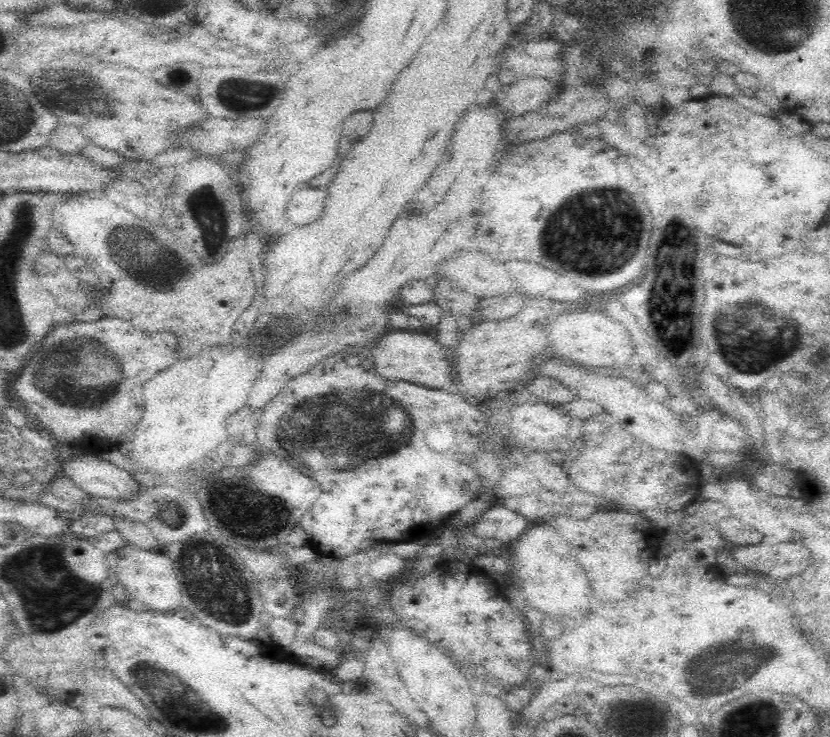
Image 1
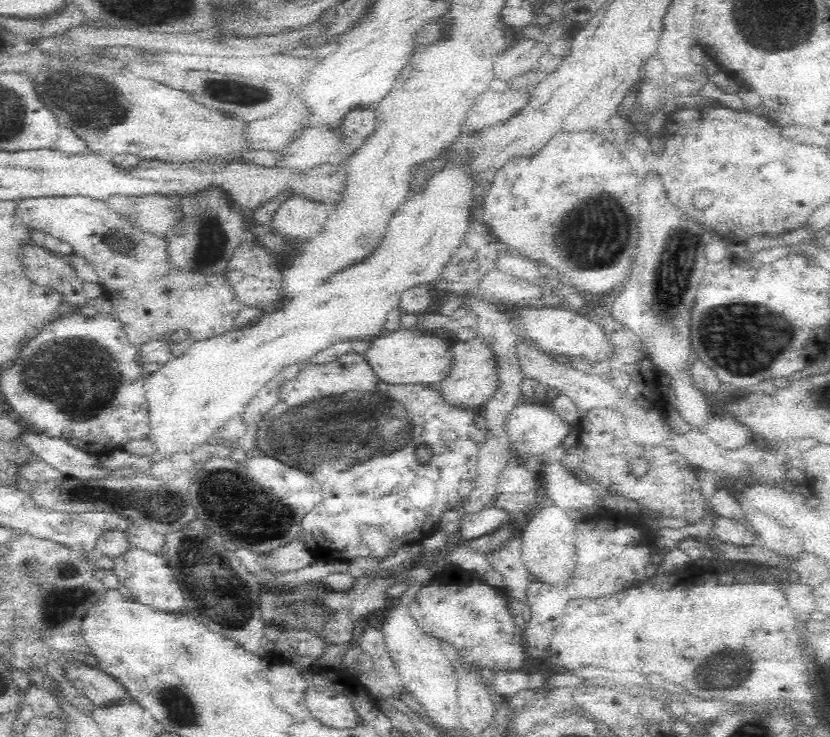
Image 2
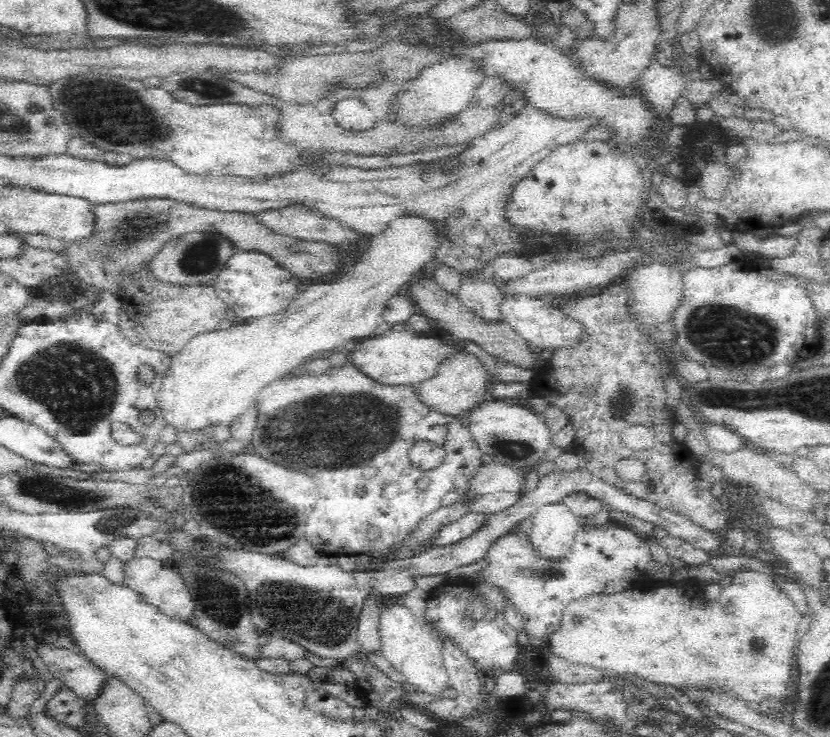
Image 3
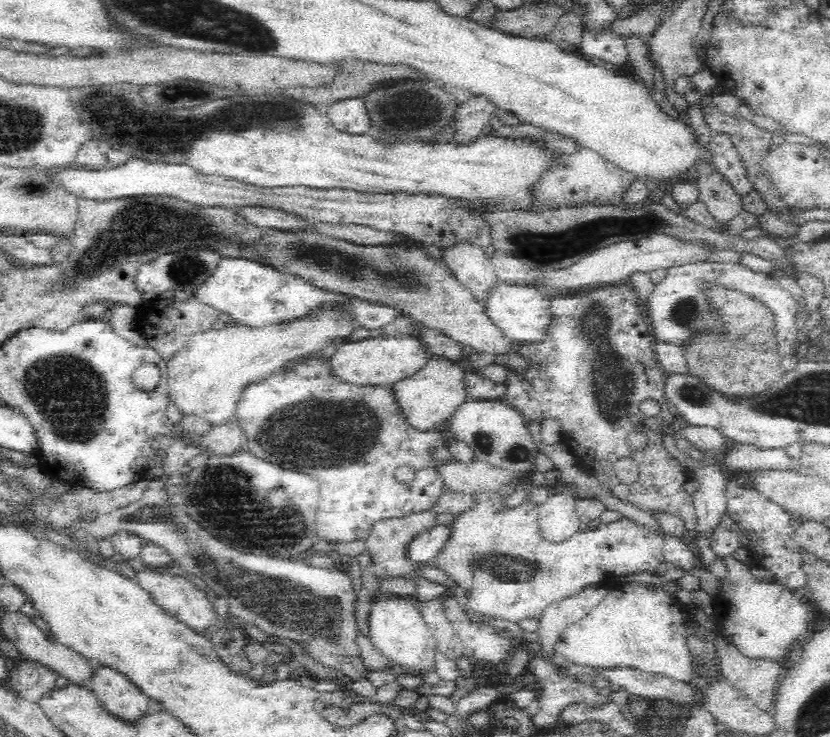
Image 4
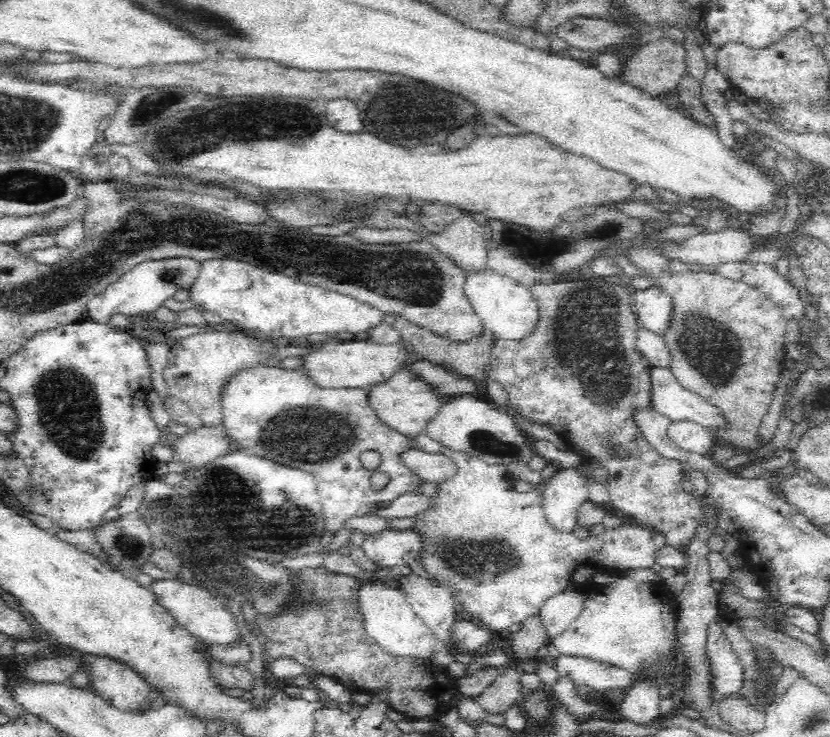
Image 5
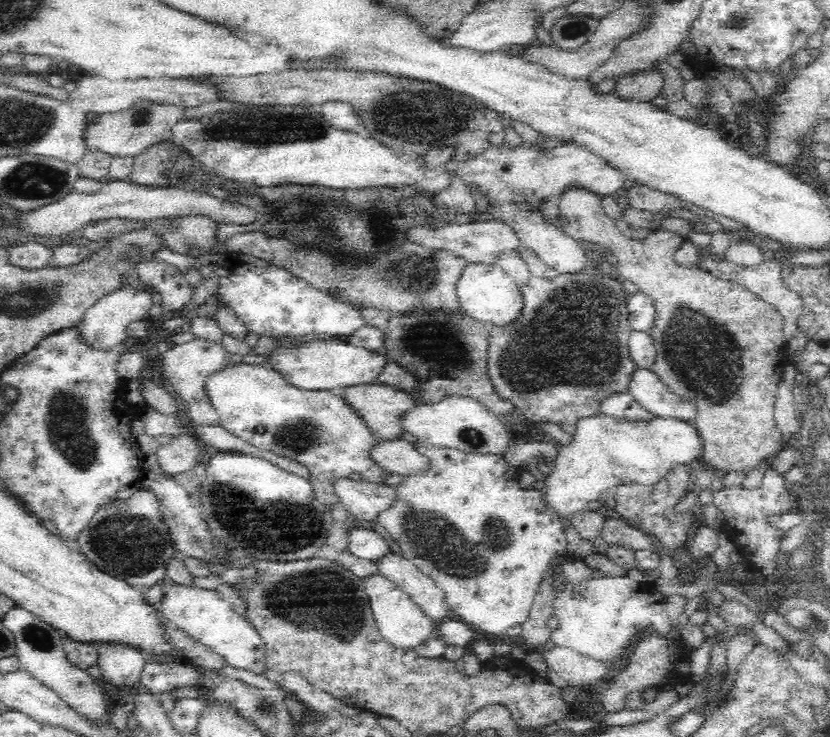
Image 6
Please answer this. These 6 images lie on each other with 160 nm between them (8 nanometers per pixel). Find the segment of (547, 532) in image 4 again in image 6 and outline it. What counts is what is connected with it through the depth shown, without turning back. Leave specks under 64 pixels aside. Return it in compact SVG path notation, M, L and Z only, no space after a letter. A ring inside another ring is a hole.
M606 414L582 418L576 426L576 434L568 445L558 445L560 454L551 464L551 472L543 477L546 488L543 498L548 509L556 513L556 516L570 523L570 518L576 512L586 509L588 504L594 500L602 500L608 488L619 486L626 481L634 481L638 484L648 486L658 482L668 469L675 464L696 464L701 460L703 454L702 441L698 429L691 421L683 421L672 418L656 417L652 422L628 422L616 419Z

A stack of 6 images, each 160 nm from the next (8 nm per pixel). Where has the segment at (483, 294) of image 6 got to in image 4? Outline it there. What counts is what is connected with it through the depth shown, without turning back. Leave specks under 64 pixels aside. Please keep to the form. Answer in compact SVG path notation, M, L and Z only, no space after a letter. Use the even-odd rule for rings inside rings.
M501 282L491 293L490 299L485 305L486 313L490 320L504 331L504 335L515 342L519 344L544 342L550 336L552 309L550 309L550 299L545 295L542 296L542 292L534 286L510 285Z

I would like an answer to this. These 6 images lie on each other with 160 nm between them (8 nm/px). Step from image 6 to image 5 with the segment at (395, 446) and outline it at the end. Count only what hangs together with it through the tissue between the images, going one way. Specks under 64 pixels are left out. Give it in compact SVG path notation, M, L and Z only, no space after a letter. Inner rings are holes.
M420 449L402 454L404 463L430 483L442 484L458 474L458 465L444 453L428 453Z

